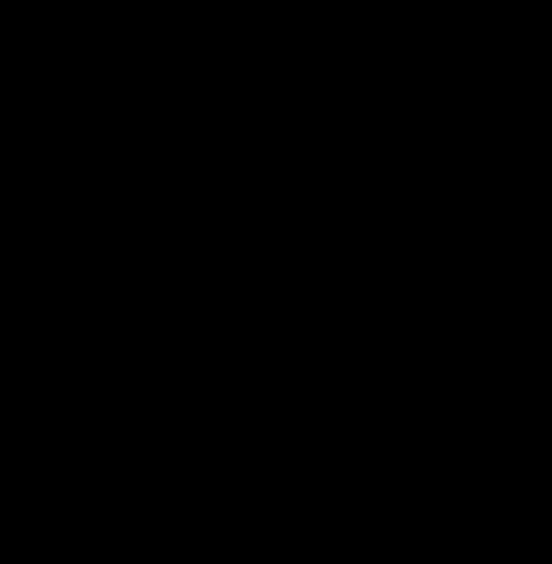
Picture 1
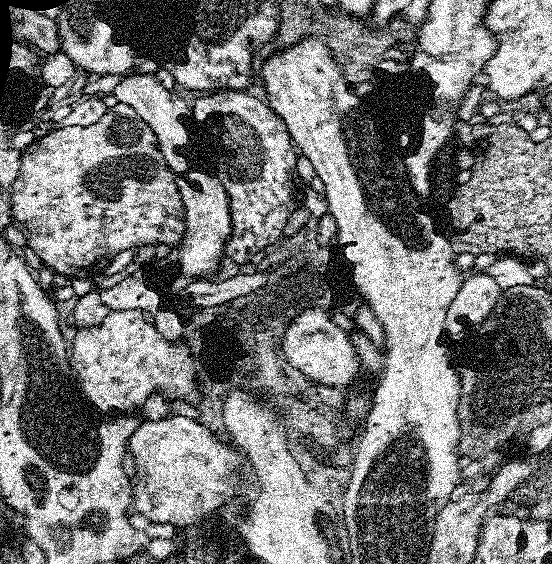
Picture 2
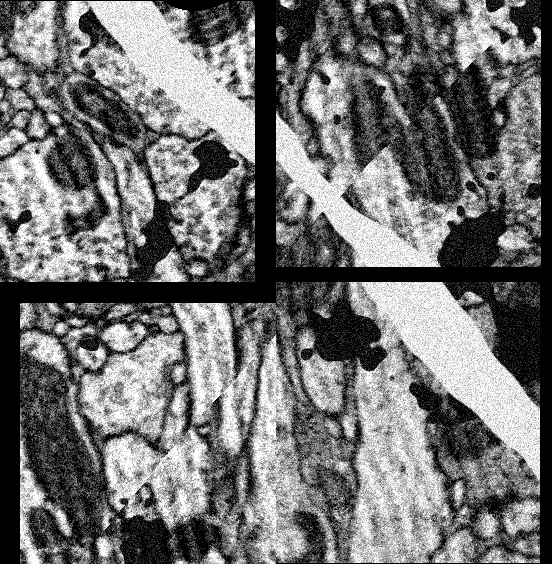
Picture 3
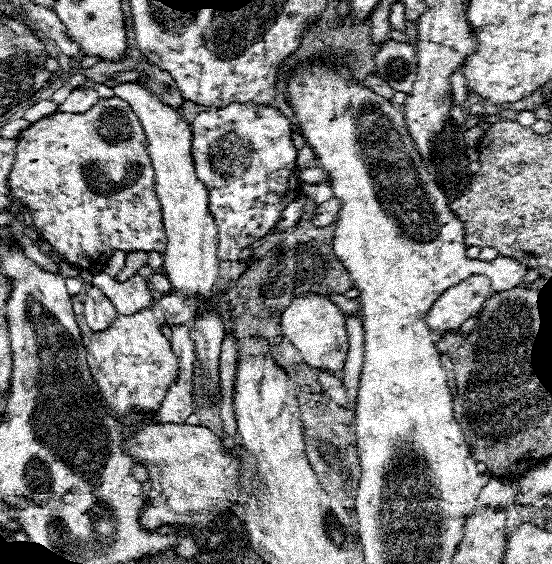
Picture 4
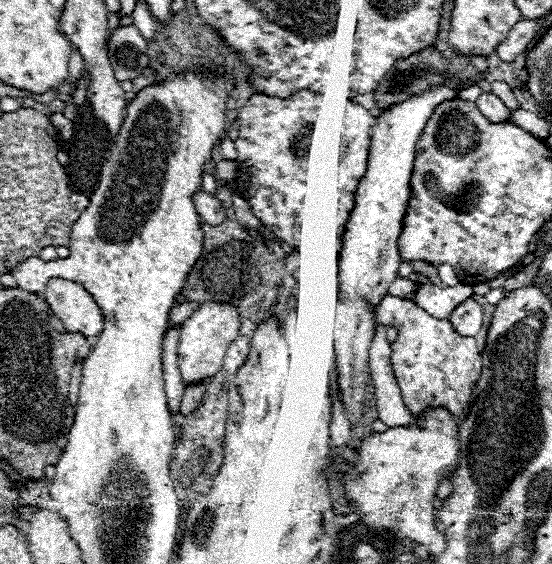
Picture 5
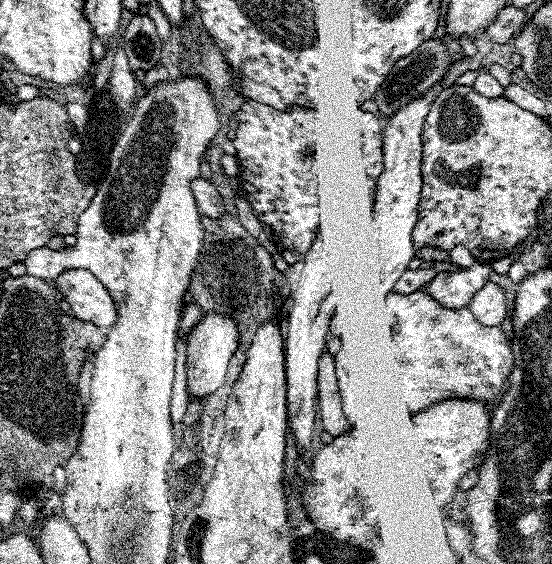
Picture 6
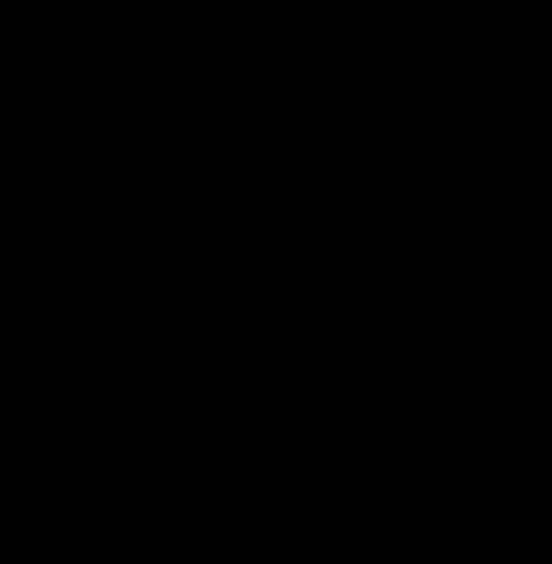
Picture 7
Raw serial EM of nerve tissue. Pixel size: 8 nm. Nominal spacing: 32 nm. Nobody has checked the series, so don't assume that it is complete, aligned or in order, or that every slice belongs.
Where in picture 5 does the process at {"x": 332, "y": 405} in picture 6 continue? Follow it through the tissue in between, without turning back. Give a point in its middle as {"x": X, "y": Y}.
{"x": 391, "y": 411}

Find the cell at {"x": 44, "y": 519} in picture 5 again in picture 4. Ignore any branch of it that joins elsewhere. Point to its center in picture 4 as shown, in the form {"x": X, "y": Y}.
{"x": 481, "y": 553}

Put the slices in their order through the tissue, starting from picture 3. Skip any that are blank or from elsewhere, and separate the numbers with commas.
3, 6, 5, 4, 2

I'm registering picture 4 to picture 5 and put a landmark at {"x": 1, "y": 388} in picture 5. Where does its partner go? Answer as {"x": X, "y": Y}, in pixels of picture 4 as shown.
{"x": 526, "y": 387}

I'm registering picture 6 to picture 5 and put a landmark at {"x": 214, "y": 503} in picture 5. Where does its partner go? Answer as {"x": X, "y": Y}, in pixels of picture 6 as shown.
{"x": 206, "y": 514}

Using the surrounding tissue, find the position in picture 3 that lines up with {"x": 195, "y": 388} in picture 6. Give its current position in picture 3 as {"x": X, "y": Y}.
{"x": 331, "y": 401}

